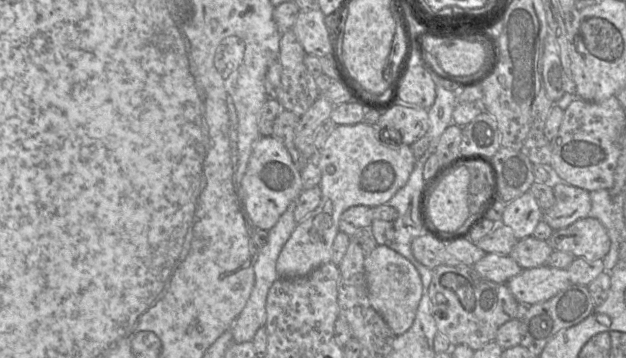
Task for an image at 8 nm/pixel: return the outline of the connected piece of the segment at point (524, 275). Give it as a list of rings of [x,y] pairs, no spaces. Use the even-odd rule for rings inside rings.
[[[542,265],[523,269],[505,284],[519,303],[536,304],[551,299],[571,281],[567,269]]]

